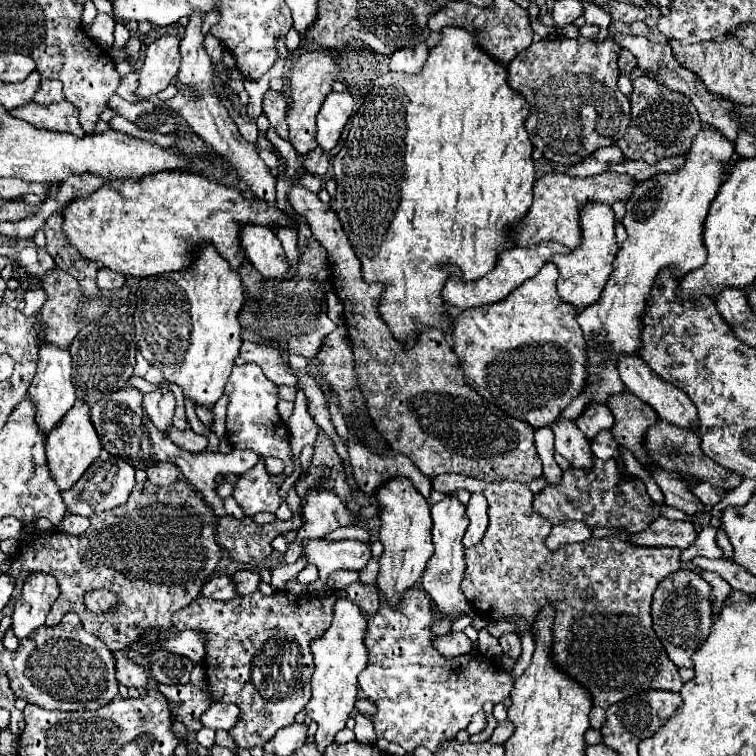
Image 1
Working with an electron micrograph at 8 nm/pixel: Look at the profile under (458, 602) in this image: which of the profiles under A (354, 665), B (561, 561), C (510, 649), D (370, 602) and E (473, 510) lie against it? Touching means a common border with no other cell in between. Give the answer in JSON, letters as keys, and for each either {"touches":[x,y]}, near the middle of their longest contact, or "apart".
{"A":"apart","B":{"touches":[462,580]},"C":"apart","D":"apart","E":{"touches":[466,526]}}

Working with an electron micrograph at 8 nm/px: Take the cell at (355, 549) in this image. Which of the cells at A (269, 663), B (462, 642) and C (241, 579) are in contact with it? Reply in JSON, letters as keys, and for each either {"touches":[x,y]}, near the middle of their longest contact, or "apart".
{"A":{"touches":[316,594]},"B":"apart","C":"apart"}

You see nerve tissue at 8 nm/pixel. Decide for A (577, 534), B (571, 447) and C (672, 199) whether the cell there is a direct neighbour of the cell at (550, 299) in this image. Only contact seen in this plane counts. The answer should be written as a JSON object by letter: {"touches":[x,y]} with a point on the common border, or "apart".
{"A":"apart","B":{"touches":[553,419]},"C":{"touches":[587,365]}}

